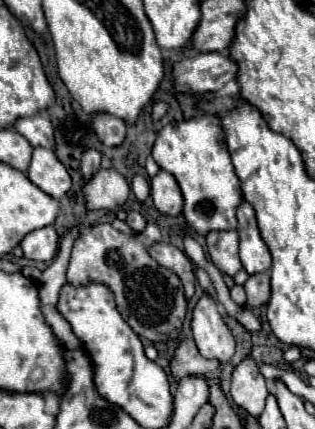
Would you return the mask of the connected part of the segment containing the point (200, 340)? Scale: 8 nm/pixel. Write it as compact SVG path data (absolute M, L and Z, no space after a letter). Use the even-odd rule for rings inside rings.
M208 294L198 300L192 312L192 336L204 358L214 358L224 364L234 356L234 336L224 324L216 300Z

